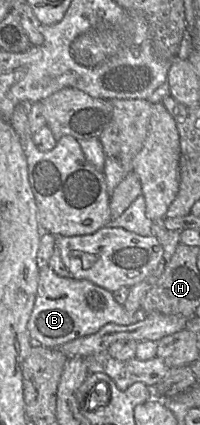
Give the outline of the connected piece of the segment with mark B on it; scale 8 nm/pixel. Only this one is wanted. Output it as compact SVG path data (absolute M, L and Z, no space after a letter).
M47 266L39 272L37 294L27 328L35 344L59 348L67 342L97 332L106 324L133 324L144 319L147 314L141 308L130 313L115 301L112 292L89 280L61 277Z

